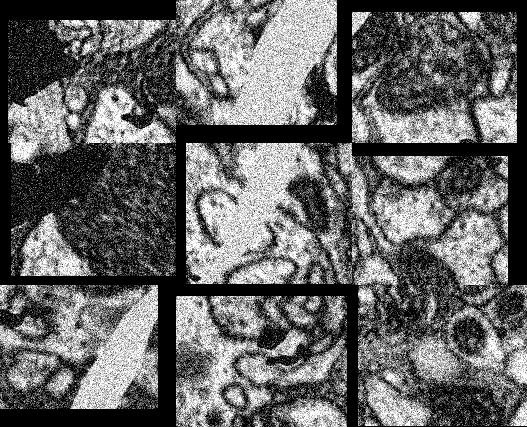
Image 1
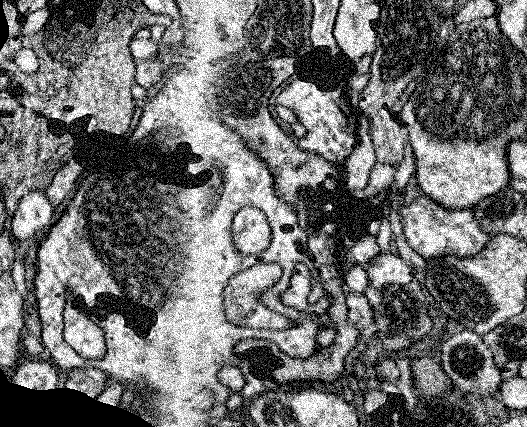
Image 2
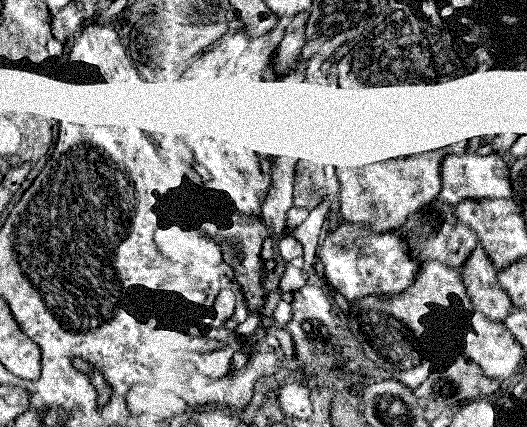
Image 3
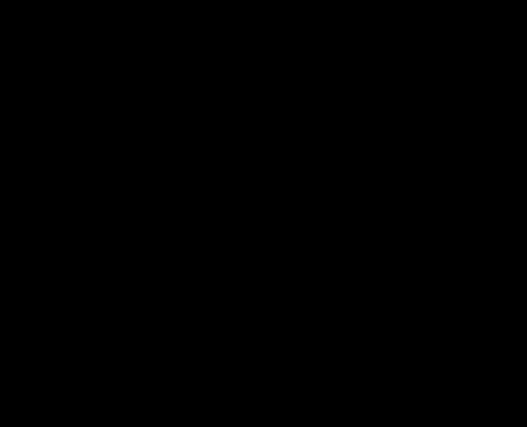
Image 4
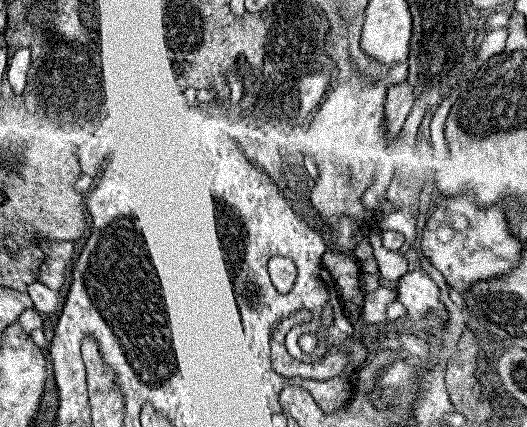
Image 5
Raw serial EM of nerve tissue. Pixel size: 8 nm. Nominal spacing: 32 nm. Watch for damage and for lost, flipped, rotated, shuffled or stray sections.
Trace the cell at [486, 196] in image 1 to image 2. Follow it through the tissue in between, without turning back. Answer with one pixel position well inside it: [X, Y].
[523, 223]

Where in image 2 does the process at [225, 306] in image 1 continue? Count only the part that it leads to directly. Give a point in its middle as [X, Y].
[242, 310]

